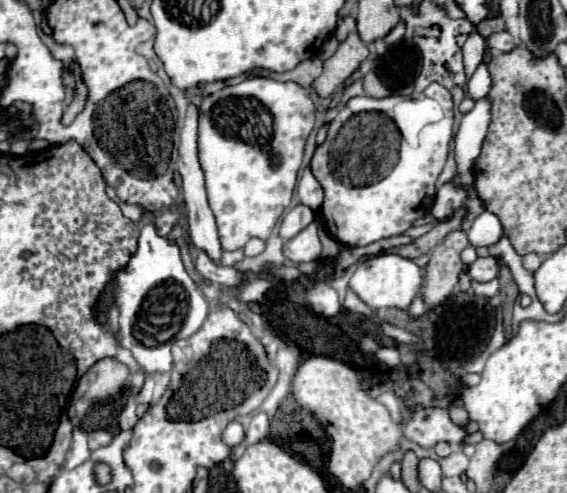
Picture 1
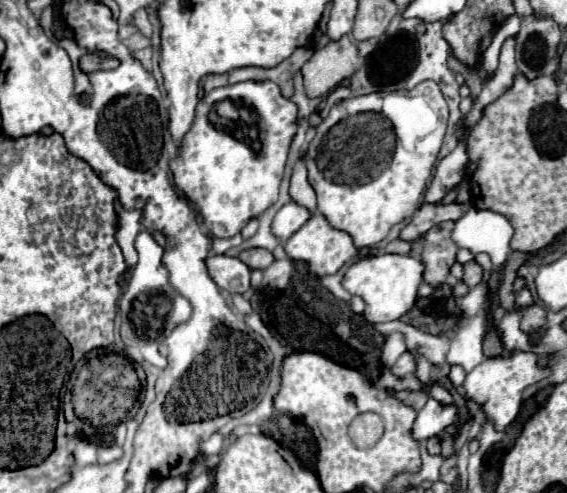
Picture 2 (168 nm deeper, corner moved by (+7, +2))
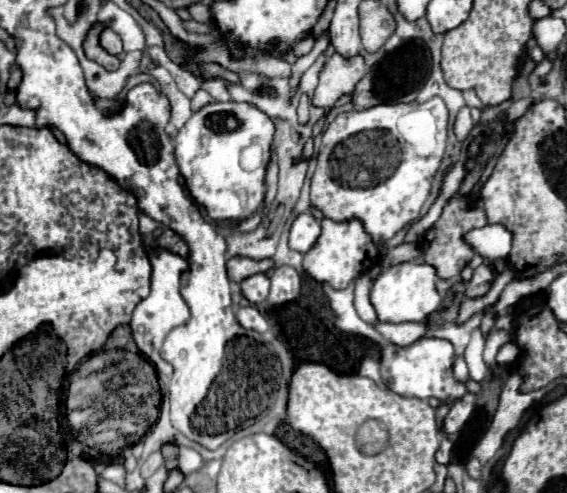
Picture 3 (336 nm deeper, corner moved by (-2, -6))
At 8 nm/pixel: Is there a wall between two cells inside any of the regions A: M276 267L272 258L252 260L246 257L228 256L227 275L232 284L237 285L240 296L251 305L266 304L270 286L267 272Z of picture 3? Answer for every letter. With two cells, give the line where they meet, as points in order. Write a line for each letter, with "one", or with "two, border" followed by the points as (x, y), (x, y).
A: two, border (266, 273), (252, 273), (244, 277), (237, 285)

